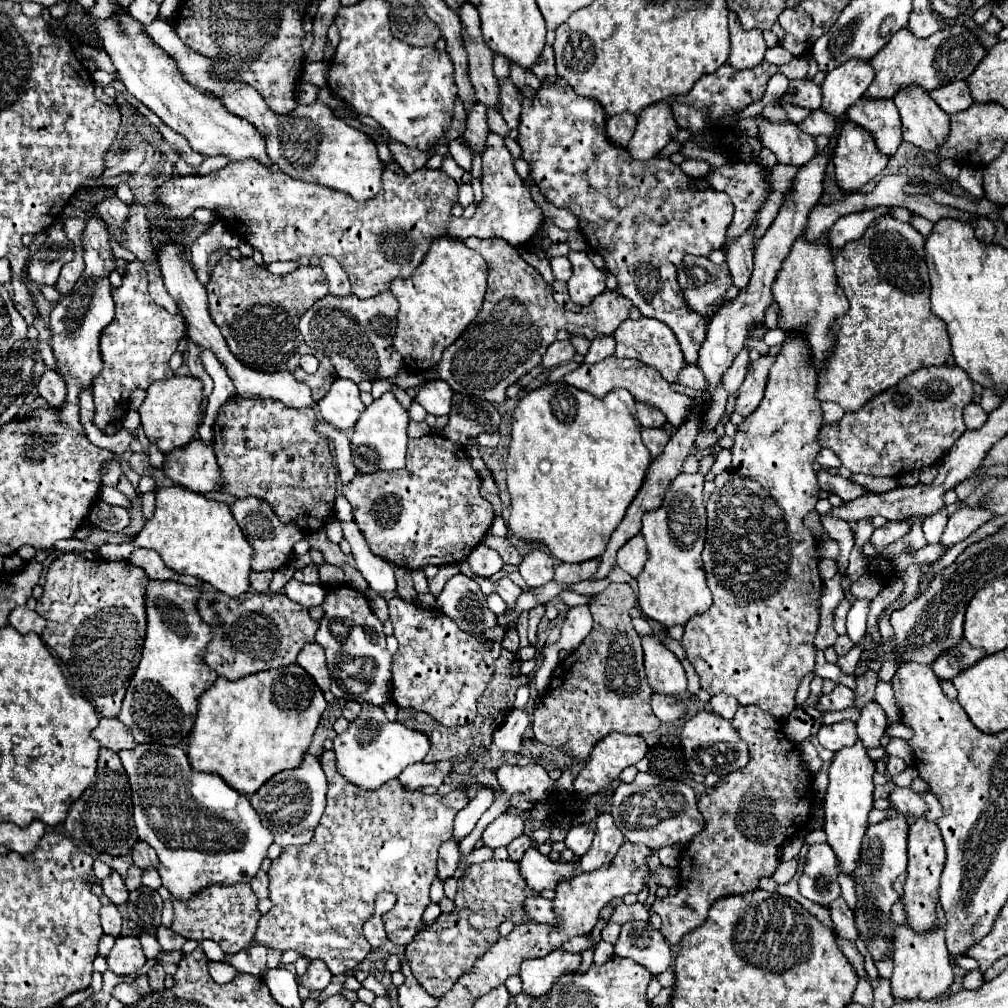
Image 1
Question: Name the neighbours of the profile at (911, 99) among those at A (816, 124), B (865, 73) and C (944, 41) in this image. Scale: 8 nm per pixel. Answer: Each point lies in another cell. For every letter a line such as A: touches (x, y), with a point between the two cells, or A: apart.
A: apart
B: apart
C: touches (909, 88)

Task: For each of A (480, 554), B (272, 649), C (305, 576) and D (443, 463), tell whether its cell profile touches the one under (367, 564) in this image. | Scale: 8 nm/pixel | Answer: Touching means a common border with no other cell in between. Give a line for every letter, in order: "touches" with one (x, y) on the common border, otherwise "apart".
A: apart
B: apart
C: apart
D: touches (371, 548)

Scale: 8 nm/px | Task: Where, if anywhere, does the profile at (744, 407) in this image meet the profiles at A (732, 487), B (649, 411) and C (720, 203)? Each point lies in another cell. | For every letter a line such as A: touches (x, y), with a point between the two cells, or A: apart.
A: touches (764, 389)
B: apart
C: apart

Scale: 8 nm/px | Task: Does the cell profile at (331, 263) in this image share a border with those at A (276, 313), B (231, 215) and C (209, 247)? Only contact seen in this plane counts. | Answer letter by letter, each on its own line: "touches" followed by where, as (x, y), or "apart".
A: touches (325, 277)
B: touches (341, 267)
C: apart

